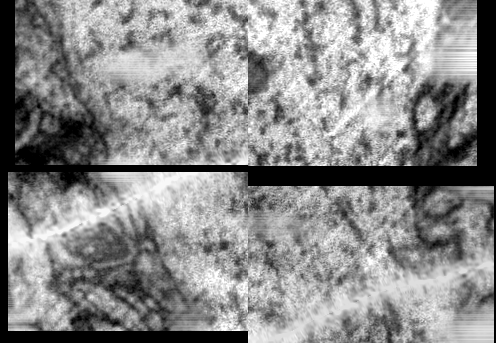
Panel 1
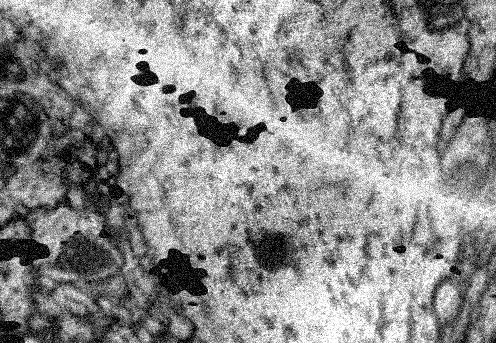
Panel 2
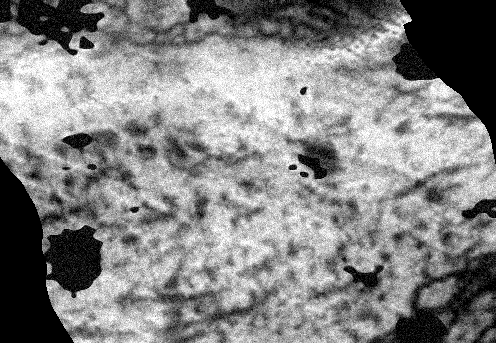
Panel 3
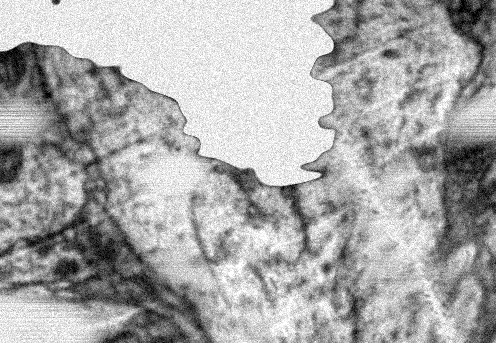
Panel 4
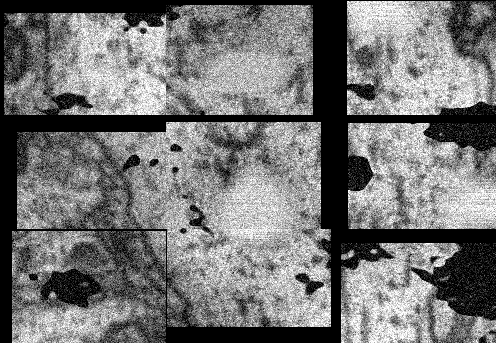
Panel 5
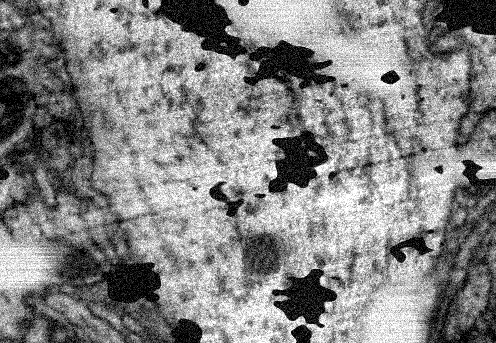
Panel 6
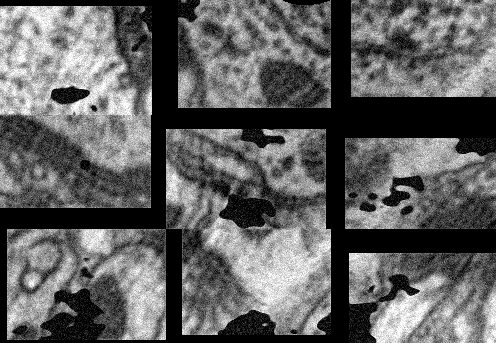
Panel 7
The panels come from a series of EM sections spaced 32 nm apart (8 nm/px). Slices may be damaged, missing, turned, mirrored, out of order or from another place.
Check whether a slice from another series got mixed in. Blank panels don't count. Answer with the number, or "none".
7

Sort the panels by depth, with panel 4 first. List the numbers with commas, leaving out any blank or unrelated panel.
4, 5, 3, 2, 6, 1

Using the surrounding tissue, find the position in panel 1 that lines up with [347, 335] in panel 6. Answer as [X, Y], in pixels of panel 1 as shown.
[338, 151]

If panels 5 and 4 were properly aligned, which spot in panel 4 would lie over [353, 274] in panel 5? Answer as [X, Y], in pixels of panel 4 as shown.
[348, 272]

